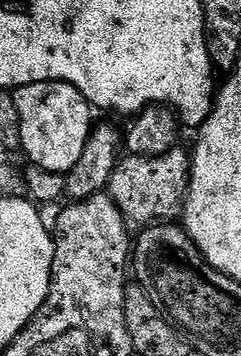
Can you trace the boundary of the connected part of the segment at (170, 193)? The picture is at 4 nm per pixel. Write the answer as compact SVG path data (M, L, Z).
M174 147L163 155L155 155L153 158L126 156L118 160L115 171L109 180L108 194L119 207L119 211L125 216L126 222L137 224L137 227L148 227L154 223L165 223L182 212L185 203L185 192L189 189L189 167L191 157L181 147Z

